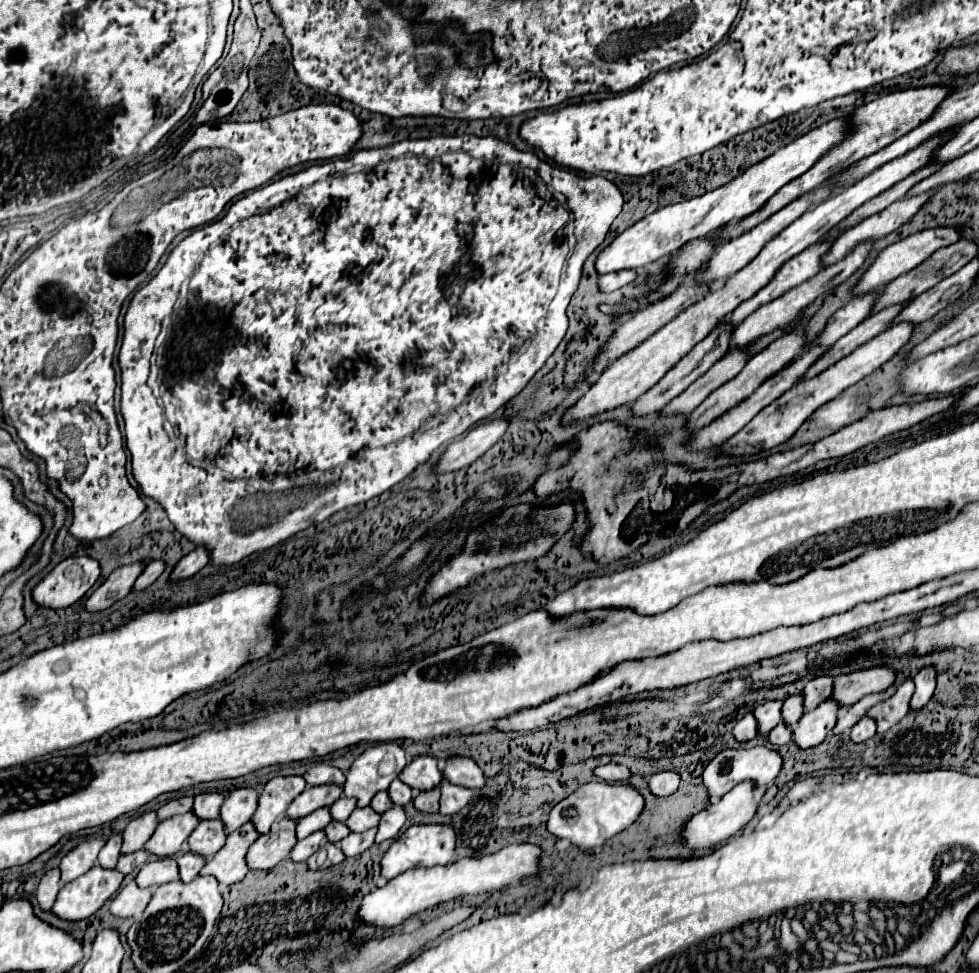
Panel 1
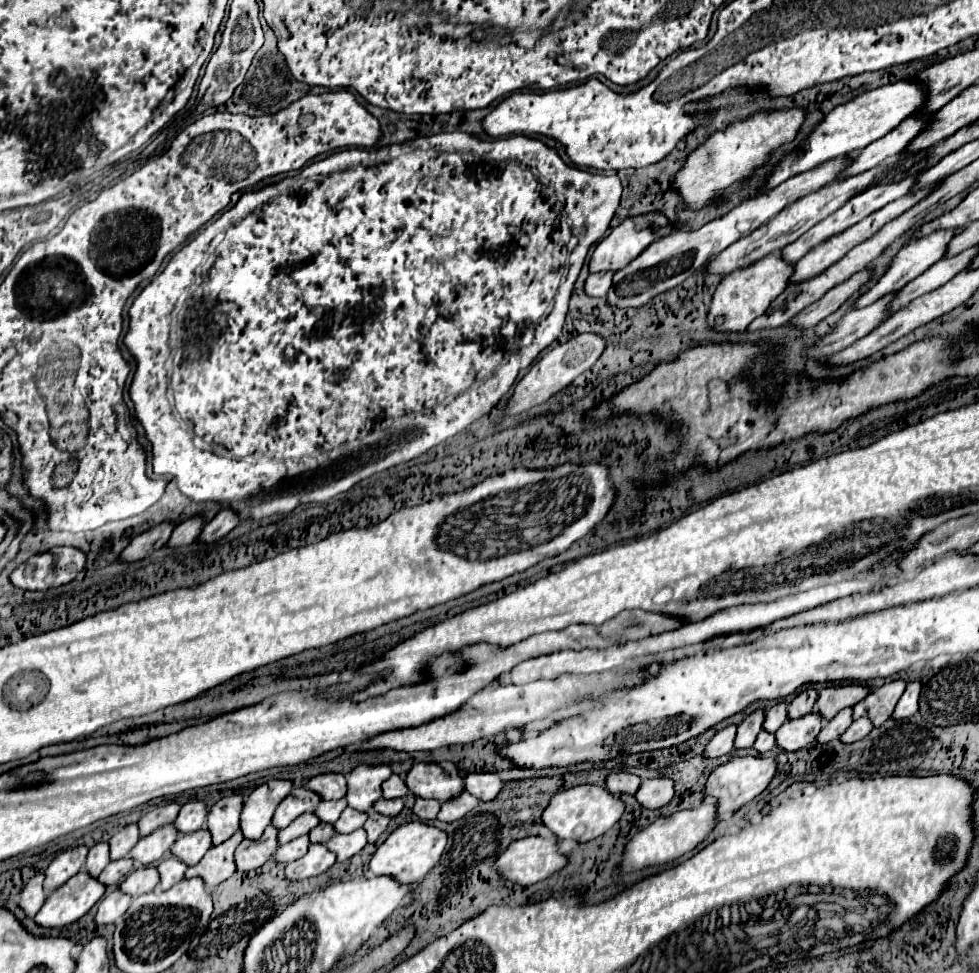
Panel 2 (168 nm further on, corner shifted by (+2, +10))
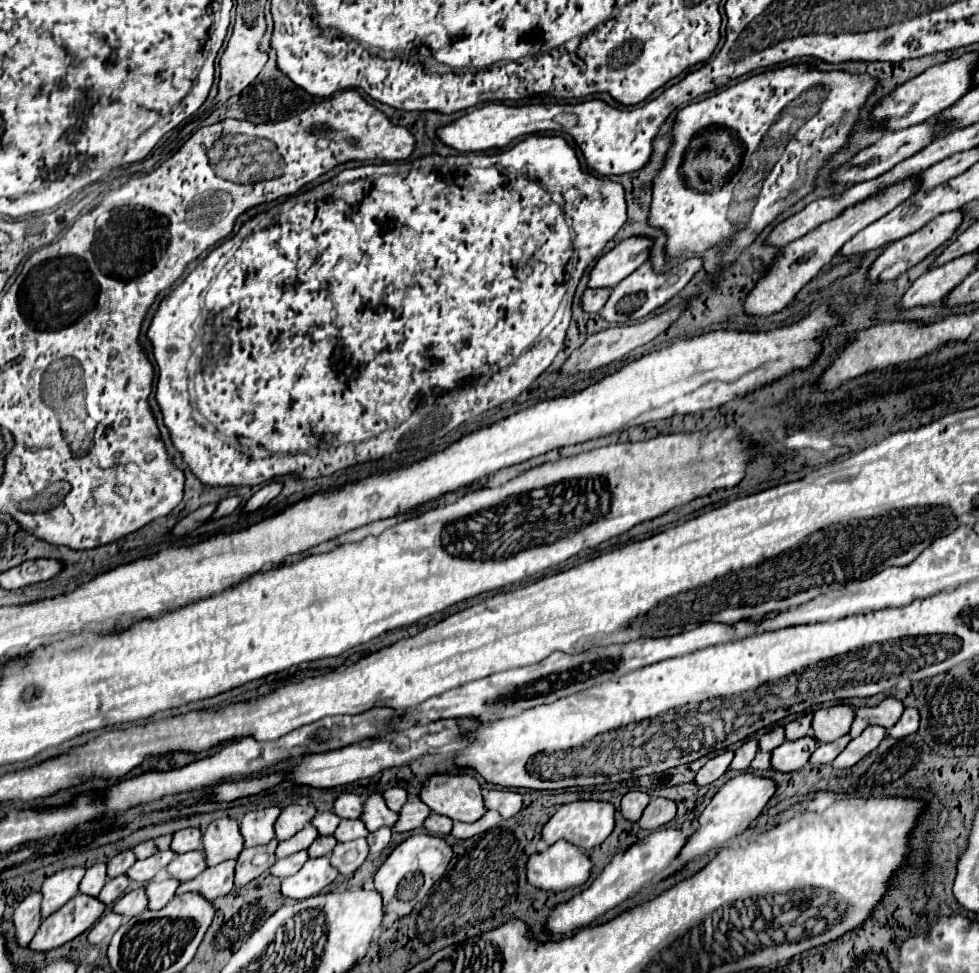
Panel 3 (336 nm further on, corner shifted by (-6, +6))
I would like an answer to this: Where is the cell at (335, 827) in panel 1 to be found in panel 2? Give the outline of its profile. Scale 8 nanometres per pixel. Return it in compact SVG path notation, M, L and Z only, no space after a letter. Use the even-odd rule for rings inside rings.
M319 823L319 825L309 833L309 837L311 837L313 843L327 843L333 835L335 835L335 827L329 825L329 823Z

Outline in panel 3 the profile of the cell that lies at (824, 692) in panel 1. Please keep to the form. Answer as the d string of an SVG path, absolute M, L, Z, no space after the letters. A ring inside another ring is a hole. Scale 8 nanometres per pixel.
M803 715L803 717L787 723L785 725L785 739L787 741L795 741L795 739L811 735L811 717L813 715Z

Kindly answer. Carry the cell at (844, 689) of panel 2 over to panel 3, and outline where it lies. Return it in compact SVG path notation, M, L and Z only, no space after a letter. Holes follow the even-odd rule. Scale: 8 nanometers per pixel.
M833 705L827 709L819 709L813 715L811 727L813 735L819 743L831 743L849 733L853 721L853 707L849 705Z

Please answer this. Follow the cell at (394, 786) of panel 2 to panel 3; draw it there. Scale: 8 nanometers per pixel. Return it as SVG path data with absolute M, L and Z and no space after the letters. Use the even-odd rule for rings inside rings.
M393 787L393 789L389 789L389 791L383 793L383 799L385 799L385 805L387 805L391 811L399 813L401 807L405 805L405 801L407 801L407 793L405 793L401 787Z

